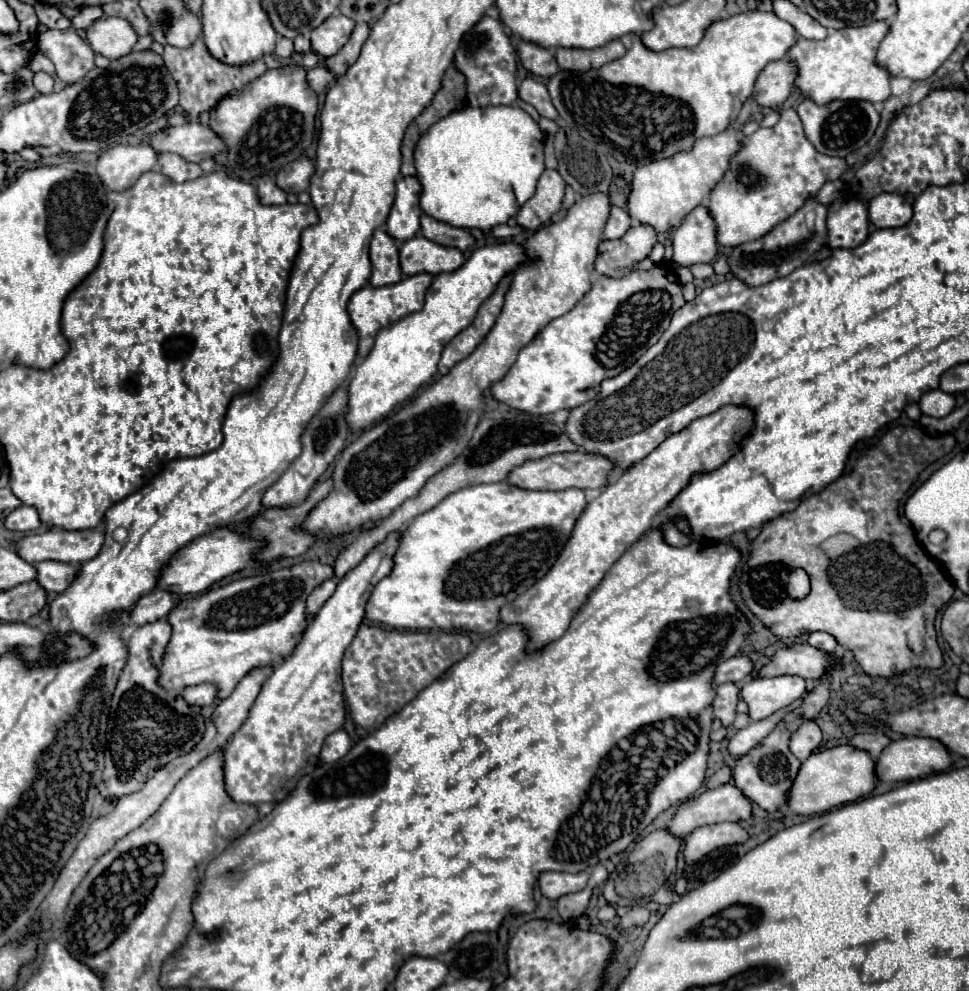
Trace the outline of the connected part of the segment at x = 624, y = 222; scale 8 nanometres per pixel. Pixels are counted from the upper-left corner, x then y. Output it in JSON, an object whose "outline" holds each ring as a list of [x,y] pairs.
{"outline":[[[612,206],[608,224],[604,228],[604,238],[608,238],[608,240],[622,238],[628,232],[630,226],[632,226],[632,218],[628,216],[628,212],[622,210],[622,208],[618,208],[618,206]]]}

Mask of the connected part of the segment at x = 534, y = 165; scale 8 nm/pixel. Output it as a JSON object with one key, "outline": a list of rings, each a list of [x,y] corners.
{"outline":[[[468,106],[460,112],[448,114],[444,120],[436,122],[416,146],[416,178],[424,188],[420,206],[428,216],[436,216],[436,220],[456,224],[458,228],[488,230],[492,226],[506,224],[508,218],[518,212],[518,204],[524,204],[524,200],[528,200],[536,190],[536,182],[545,169],[544,140],[546,134],[518,106]]]}

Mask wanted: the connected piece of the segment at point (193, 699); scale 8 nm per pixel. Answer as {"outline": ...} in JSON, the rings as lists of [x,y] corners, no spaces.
{"outline":[[[198,684],[198,686],[190,686],[182,692],[182,696],[186,698],[188,704],[192,704],[194,708],[202,708],[202,706],[210,706],[216,696],[218,696],[218,688],[214,684]]]}

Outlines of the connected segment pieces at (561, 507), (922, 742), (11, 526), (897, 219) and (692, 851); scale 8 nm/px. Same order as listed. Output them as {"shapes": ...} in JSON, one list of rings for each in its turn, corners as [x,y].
{"shapes":[[[[494,482],[494,484],[476,484],[476,486],[468,486],[462,488],[460,492],[454,492],[450,496],[446,496],[438,506],[434,506],[432,510],[416,516],[400,534],[398,540],[398,548],[396,554],[392,556],[392,572],[382,578],[368,602],[366,602],[366,618],[372,622],[380,622],[386,624],[394,630],[444,630],[444,632],[490,632],[498,626],[498,612],[500,608],[508,602],[514,600],[516,596],[524,594],[540,576],[544,576],[548,572],[548,568],[554,564],[556,556],[560,554],[560,548],[564,548],[580,512],[586,506],[586,496],[582,490],[576,488],[568,488],[568,490],[560,490],[560,492],[534,492],[534,490],[524,490],[524,488],[516,488],[510,486],[508,482]]],[[[900,738],[890,742],[880,756],[874,760],[874,774],[878,782],[904,782],[930,776],[934,772],[942,772],[952,764],[950,752],[932,738]]],[[[22,504],[20,508],[16,508],[14,512],[10,512],[6,516],[6,528],[8,530],[20,530],[20,532],[30,532],[30,530],[36,530],[42,522],[40,522],[40,516],[38,516],[38,510],[34,506],[26,506]]],[[[882,192],[870,200],[868,216],[876,228],[898,228],[912,218],[912,204],[900,194]]],[[[720,822],[720,824],[710,824],[704,828],[696,828],[696,832],[692,832],[690,836],[684,838],[684,862],[686,864],[694,864],[698,862],[704,854],[722,848],[722,846],[730,846],[730,844],[740,844],[748,838],[748,832],[734,822]]]]}

